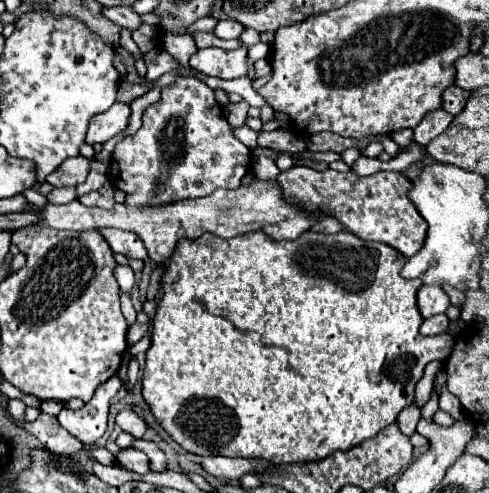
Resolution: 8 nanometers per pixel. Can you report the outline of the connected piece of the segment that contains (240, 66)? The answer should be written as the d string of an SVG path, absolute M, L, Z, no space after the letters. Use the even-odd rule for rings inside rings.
M203 48L191 56L189 66L207 76L231 80L247 74L245 60L247 60L247 48L237 48L237 50Z

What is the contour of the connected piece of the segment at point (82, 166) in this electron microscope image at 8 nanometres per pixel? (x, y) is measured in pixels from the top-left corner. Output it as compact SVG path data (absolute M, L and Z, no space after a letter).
M75 156L75 158L65 160L53 174L49 174L49 178L45 178L45 182L55 188L77 186L85 182L87 172L89 172L89 160L83 156Z

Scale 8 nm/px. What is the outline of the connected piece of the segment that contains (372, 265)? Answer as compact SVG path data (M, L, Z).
M261 232L243 234L231 240L203 234L201 242L179 242L163 274L163 296L153 316L151 346L147 350L143 368L143 398L159 426L185 450L197 456L243 456L265 458L273 464L293 464L323 460L333 450L351 450L363 440L373 438L379 430L393 424L397 414L411 406L415 398L415 384L423 370L433 360L447 360L453 350L453 336L437 334L423 336L419 326L423 322L417 310L417 290L423 282L401 278L405 256L397 254L383 242L365 242L351 232L319 234L305 232L297 240L273 242Z

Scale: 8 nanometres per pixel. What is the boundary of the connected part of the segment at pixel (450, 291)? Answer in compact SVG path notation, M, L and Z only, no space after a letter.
M441 284L441 288L447 292L447 296L451 298L451 304L453 306L463 306L463 302L465 302L465 294L461 292L461 290L457 290L457 288L453 288L453 286L449 286L449 284Z

